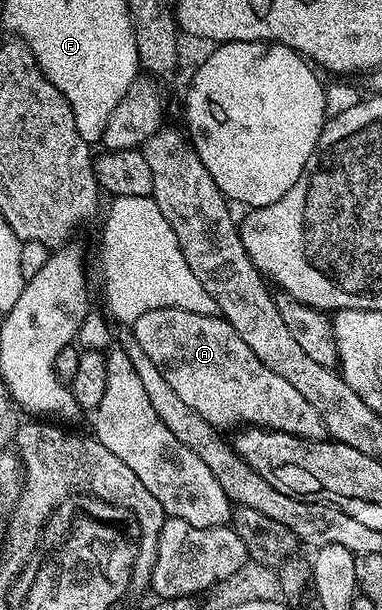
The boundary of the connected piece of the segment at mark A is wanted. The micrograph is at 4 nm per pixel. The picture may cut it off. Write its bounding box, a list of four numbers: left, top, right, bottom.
[131,308,327,440]

